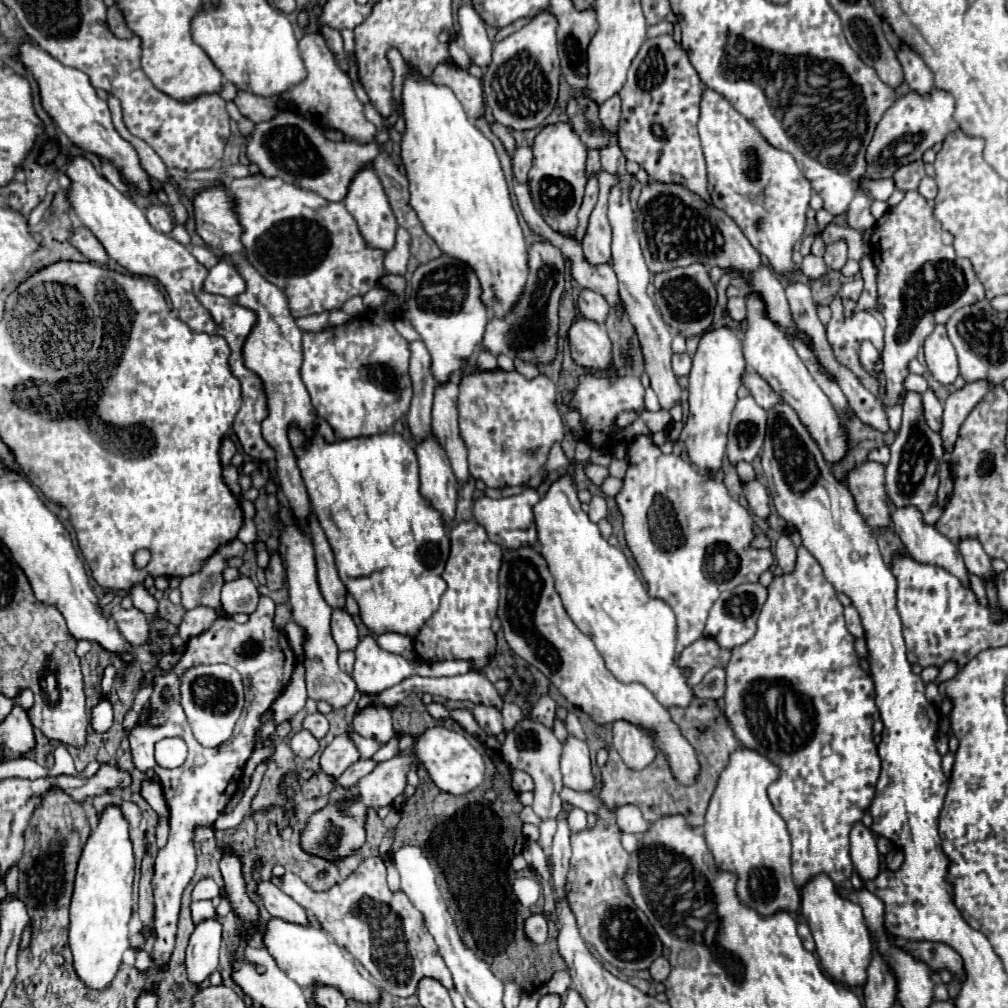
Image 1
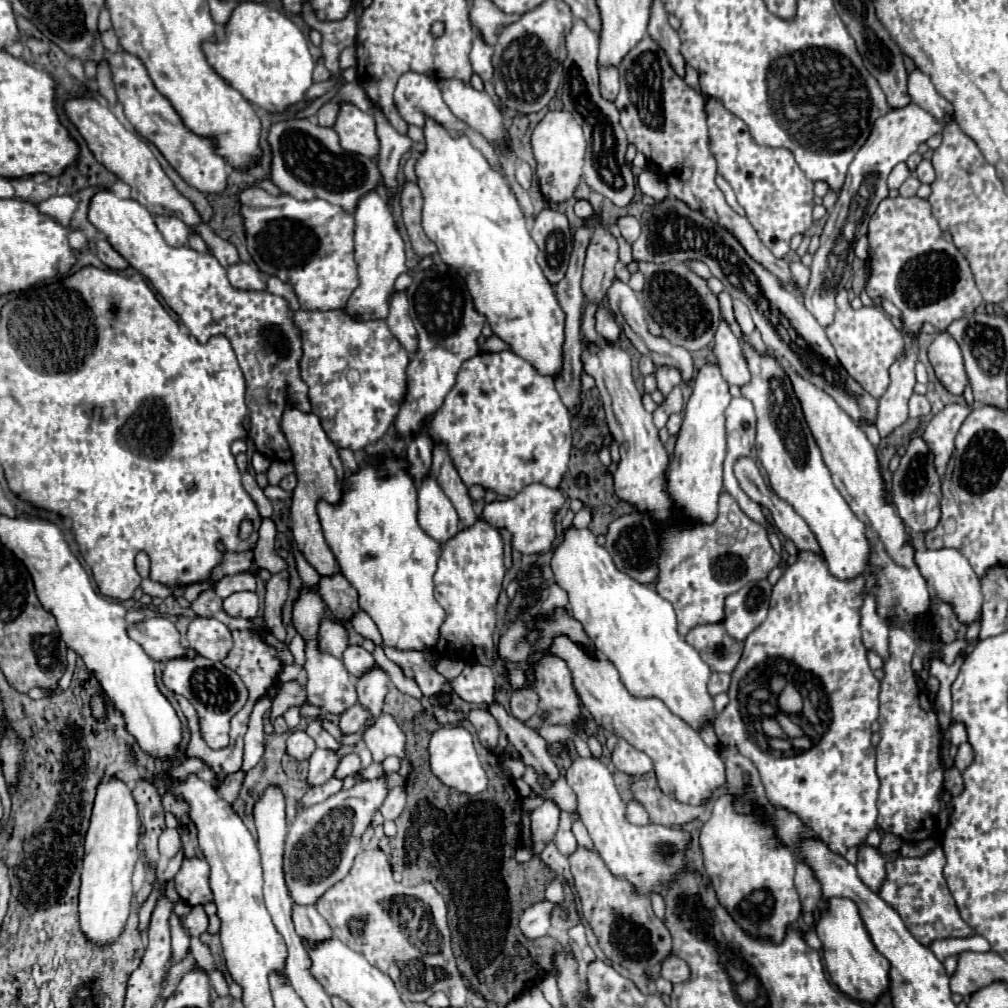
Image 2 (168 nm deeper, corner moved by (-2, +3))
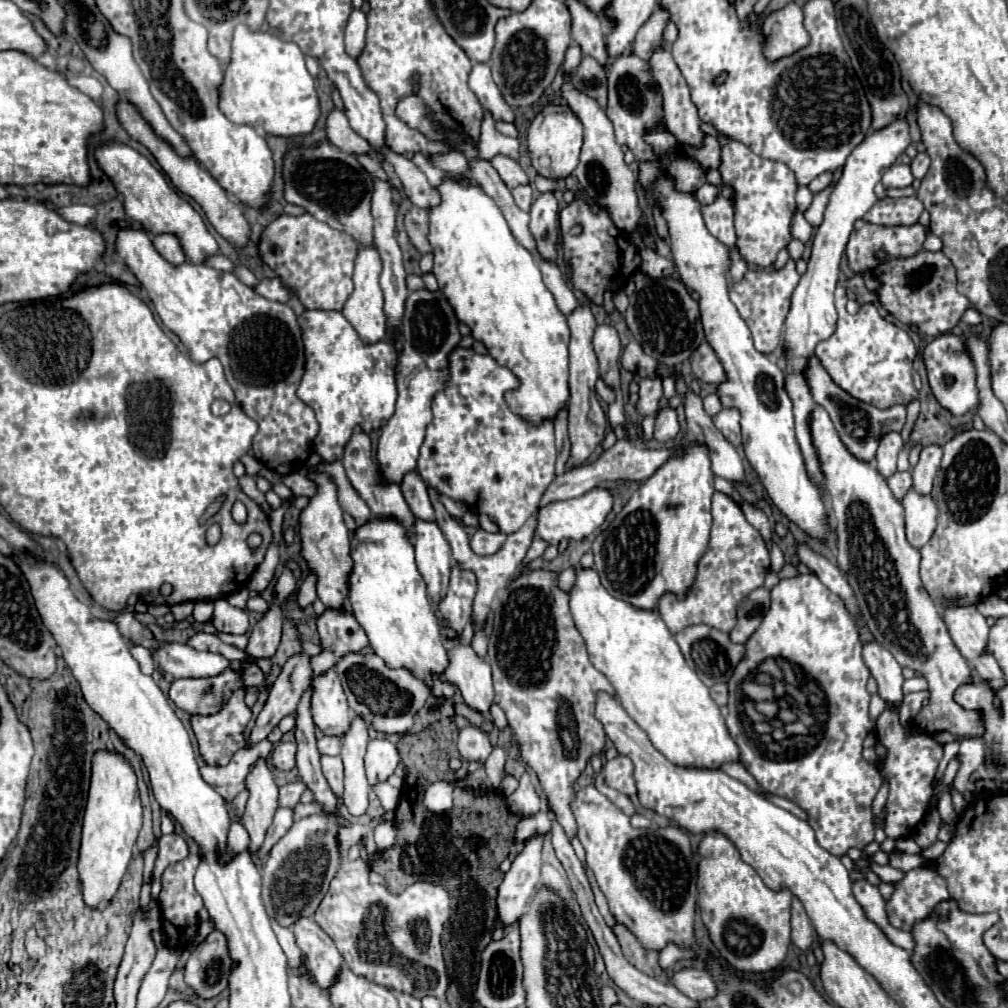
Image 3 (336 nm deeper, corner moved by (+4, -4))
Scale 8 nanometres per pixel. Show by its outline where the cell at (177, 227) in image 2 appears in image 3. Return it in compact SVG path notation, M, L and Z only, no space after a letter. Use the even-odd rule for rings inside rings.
M168 233L156 235L156 237L152 237L152 243L154 243L156 251L158 251L168 263L172 263L172 265L182 265L182 263L186 261L184 251L182 251L182 247L180 247L180 241L178 241L174 235L168 235Z

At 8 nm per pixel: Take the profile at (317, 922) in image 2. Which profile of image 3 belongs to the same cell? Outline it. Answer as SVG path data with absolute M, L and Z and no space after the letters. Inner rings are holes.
M302 917L294 923L296 943L306 955L306 963L310 973L314 975L316 983L328 991L332 983L336 983L336 975L340 967L344 967L344 957L336 949L334 941L318 927L314 919Z

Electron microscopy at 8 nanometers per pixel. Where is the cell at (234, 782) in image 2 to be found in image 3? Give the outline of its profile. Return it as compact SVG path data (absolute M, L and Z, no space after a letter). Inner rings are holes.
M264 739L254 747L244 747L236 751L236 755L230 759L228 765L224 767L204 765L200 767L200 773L208 785L212 785L228 803L232 803L234 797L244 789L244 779L250 771L250 765L258 757L268 757L270 751L272 751L272 743Z

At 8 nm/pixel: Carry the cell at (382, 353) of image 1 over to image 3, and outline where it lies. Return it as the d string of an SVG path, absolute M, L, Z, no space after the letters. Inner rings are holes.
M304 311L298 323L306 349L306 373L298 387L298 397L314 409L320 423L314 451L326 461L336 461L342 459L344 445L356 425L366 431L380 429L394 415L394 367L398 357L388 341L364 345L340 311Z

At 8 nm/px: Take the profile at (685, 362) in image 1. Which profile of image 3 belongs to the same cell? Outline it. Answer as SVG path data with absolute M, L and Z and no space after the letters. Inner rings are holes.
M644 377L644 379L640 381L636 411L638 411L642 417L646 417L646 415L656 415L660 397L662 397L662 381L660 381L660 379L646 379L646 377Z

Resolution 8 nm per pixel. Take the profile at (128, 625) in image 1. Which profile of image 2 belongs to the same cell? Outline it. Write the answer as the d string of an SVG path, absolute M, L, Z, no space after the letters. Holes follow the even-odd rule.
M164 616L146 618L138 624L128 626L128 636L136 640L150 658L168 660L176 656L196 656L192 648L186 648L180 642L180 634L174 624Z

